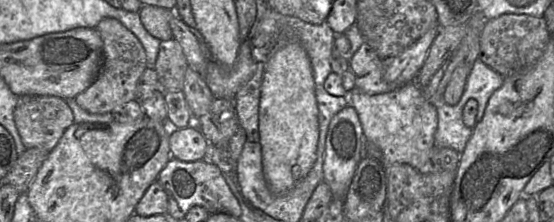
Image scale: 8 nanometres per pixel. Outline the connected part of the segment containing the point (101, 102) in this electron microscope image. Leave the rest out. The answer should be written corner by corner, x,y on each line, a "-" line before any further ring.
103,18
96,26
103,42
103,61
95,81
75,97
76,103
92,114
105,114
136,99
137,82
147,68
145,50
139,39
121,22

